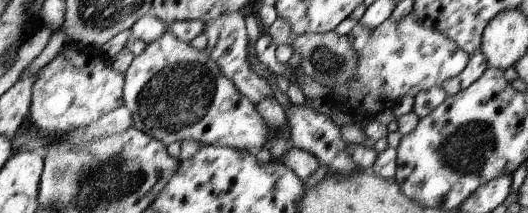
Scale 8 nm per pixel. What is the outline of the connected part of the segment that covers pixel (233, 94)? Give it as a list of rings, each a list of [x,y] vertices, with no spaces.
[[[168,29],[156,41],[145,44],[144,51],[134,56],[124,75],[123,105],[130,111],[132,125],[151,138],[163,141],[165,146],[174,141],[192,140],[202,146],[228,146],[256,152],[273,136],[273,131],[251,98],[246,97],[223,73],[211,54],[197,50],[191,43],[173,36]]]

